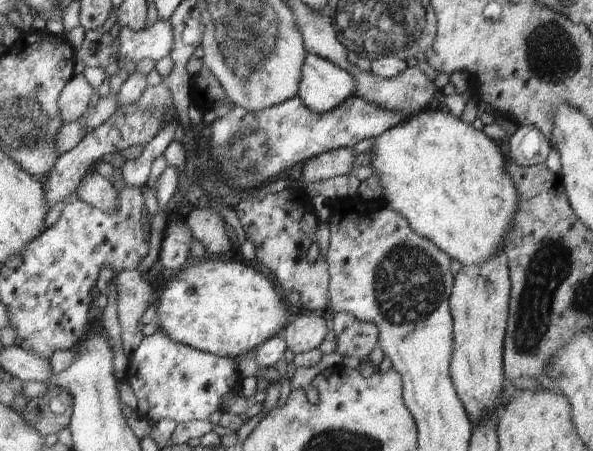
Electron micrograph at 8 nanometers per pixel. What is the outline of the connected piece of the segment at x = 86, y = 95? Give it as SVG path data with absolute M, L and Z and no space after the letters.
M75 74L57 99L58 113L63 124L79 120L89 110L88 102L93 93L97 93L97 90L89 85L83 74Z

